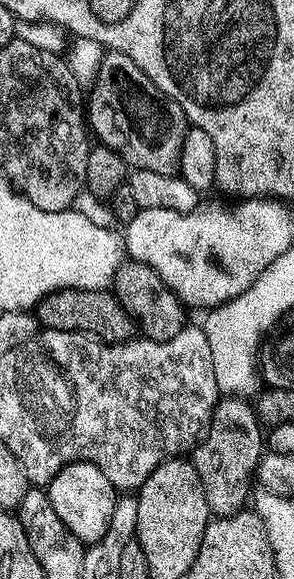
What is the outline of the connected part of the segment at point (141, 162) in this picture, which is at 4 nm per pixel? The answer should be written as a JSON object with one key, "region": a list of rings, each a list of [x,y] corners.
{"region":[[[105,51],[92,86],[86,120],[95,139],[97,136],[103,147],[120,153],[133,169],[177,175],[184,139],[190,127],[182,106],[170,99],[134,58],[121,52]]]}

